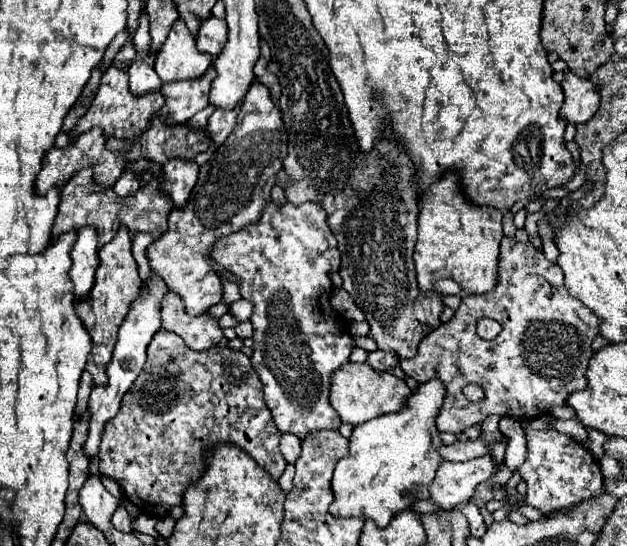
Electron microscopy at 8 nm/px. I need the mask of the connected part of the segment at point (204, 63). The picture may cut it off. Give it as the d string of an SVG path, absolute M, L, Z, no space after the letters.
M176 20L166 42L158 50L154 70L162 80L192 80L200 78L212 64L212 56L196 48L196 42L184 20Z

